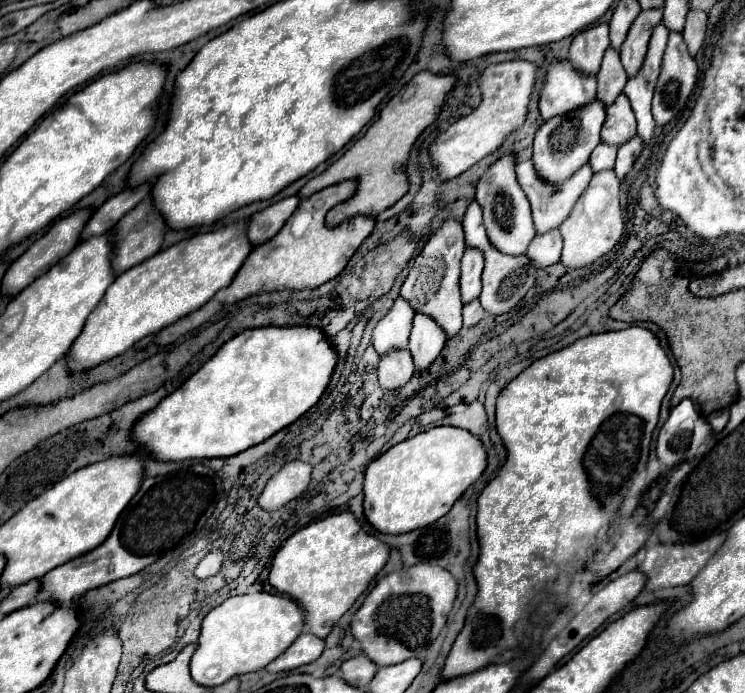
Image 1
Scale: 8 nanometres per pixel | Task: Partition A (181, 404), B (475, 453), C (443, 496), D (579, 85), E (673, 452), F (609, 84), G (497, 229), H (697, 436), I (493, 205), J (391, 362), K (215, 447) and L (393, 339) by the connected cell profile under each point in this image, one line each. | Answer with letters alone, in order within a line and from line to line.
A K
B C
D
E H
F
G I
J
L

